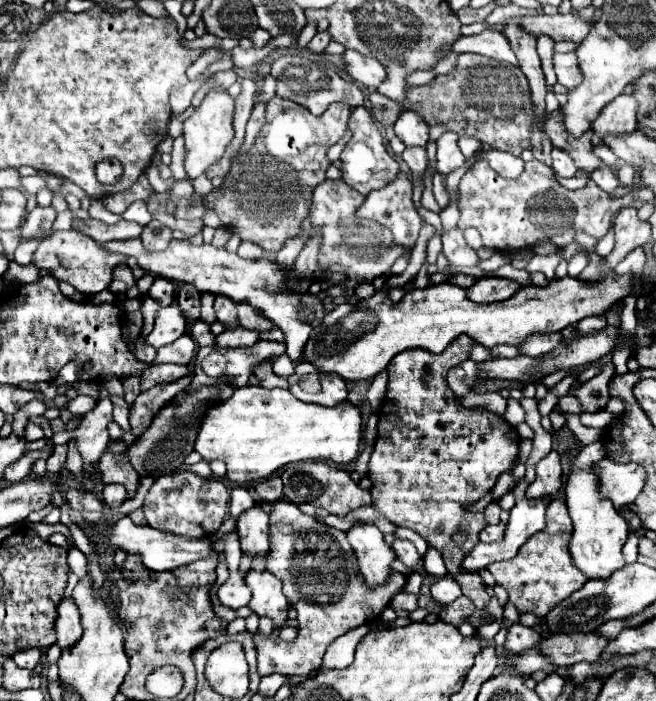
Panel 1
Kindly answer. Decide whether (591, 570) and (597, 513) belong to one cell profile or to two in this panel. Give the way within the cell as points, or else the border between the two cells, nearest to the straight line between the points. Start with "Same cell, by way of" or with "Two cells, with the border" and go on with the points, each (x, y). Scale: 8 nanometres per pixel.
Same cell, by way of (605, 555)

